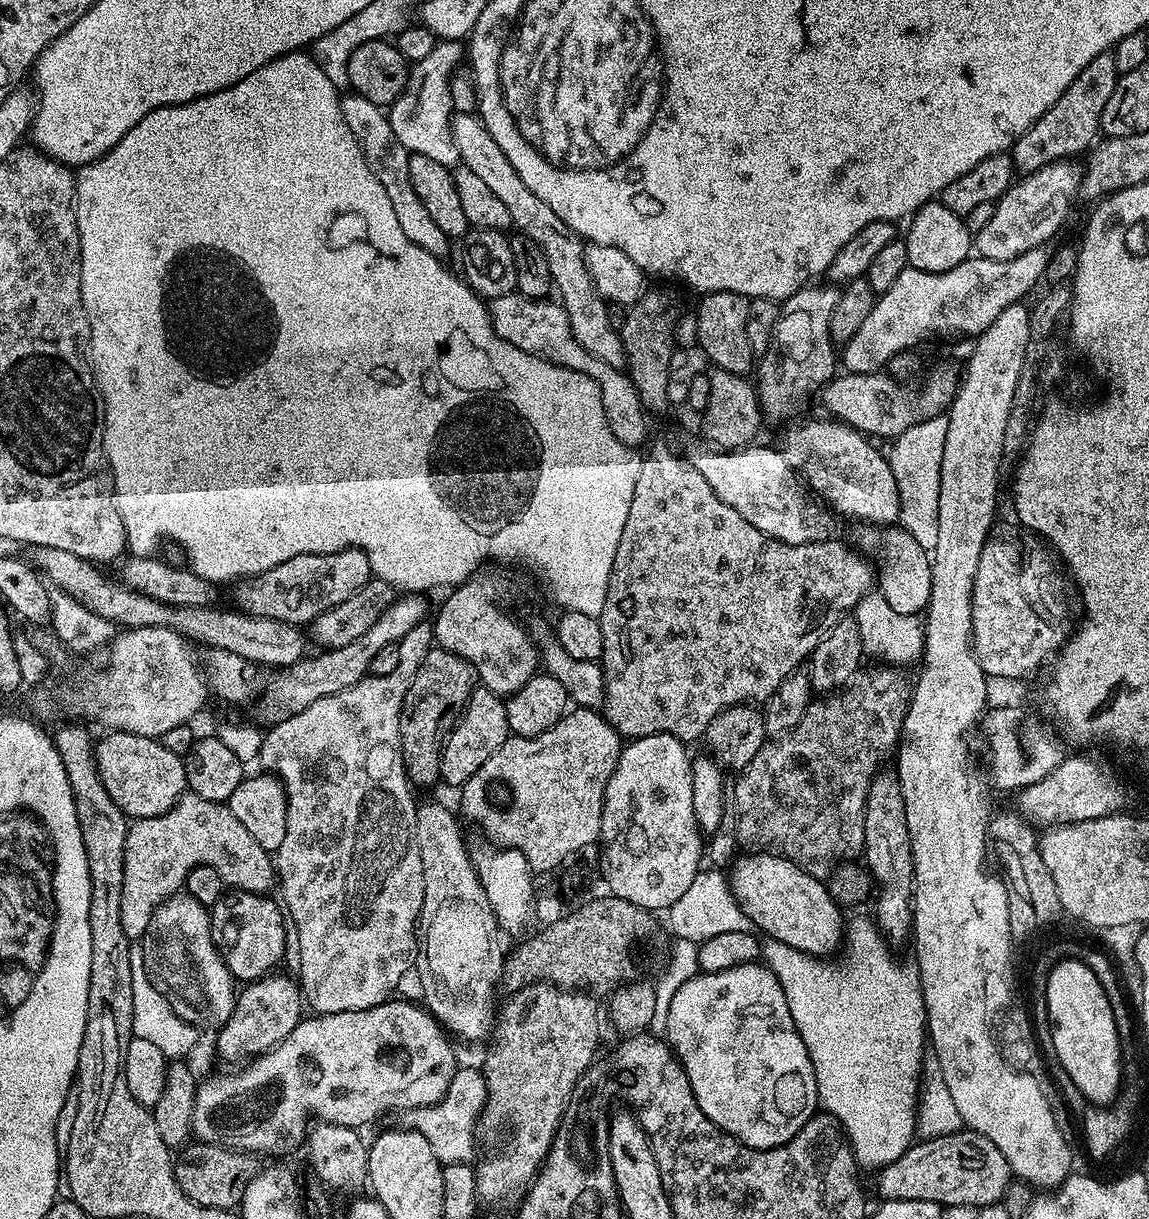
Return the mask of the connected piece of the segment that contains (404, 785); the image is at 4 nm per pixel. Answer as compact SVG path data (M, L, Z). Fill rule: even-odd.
M425 622L414 626L414 630L410 630L410 634L406 634L399 642L400 657L398 658L398 667L391 674L382 674L381 676L366 675L358 681L354 686L350 686L346 690L338 690L338 694L330 694L326 698L318 698L318 702L310 702L310 706L306 706L306 710L302 710L298 714L294 714L290 718L286 718L282 722L271 725L263 733L260 742L260 755L258 764L261 764L261 769L267 770L269 773L275 774L280 783L284 786L284 793L288 799L288 813L286 814L286 838L282 838L282 846L278 846L278 850L274 853L274 863L276 865L276 874L278 877L279 887L284 887L284 900L282 899L283 907L286 909L287 915L296 923L296 944L300 947L300 976L298 975L298 983L302 989L303 999L312 1007L311 1011L316 1014L327 1014L329 1012L353 1012L354 1010L366 1010L384 1003L393 995L392 992L400 984L400 979L407 974L408 971L413 971L414 965L418 960L418 921L420 911L422 910L422 894L424 893L424 871L422 870L422 854L418 846L418 838L416 837L416 809L418 800L412 797L414 791L413 785L408 778L408 771L404 769L404 759L402 758L402 742L400 741L400 715L402 714L402 706L406 698L406 690L410 690L410 682L414 678L414 674L418 670L418 666L422 666L422 658L426 658L428 651L434 647L434 637L432 635L431 623Z

